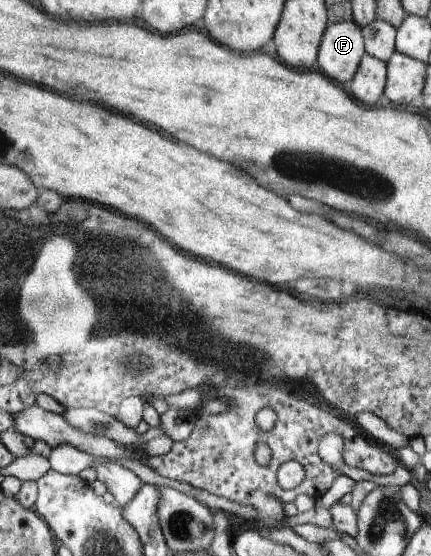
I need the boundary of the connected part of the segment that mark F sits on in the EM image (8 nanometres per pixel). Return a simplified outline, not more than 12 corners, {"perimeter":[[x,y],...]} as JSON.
{"perimeter":[[355,20],[329,24],[317,64],[348,86],[366,53]]}

